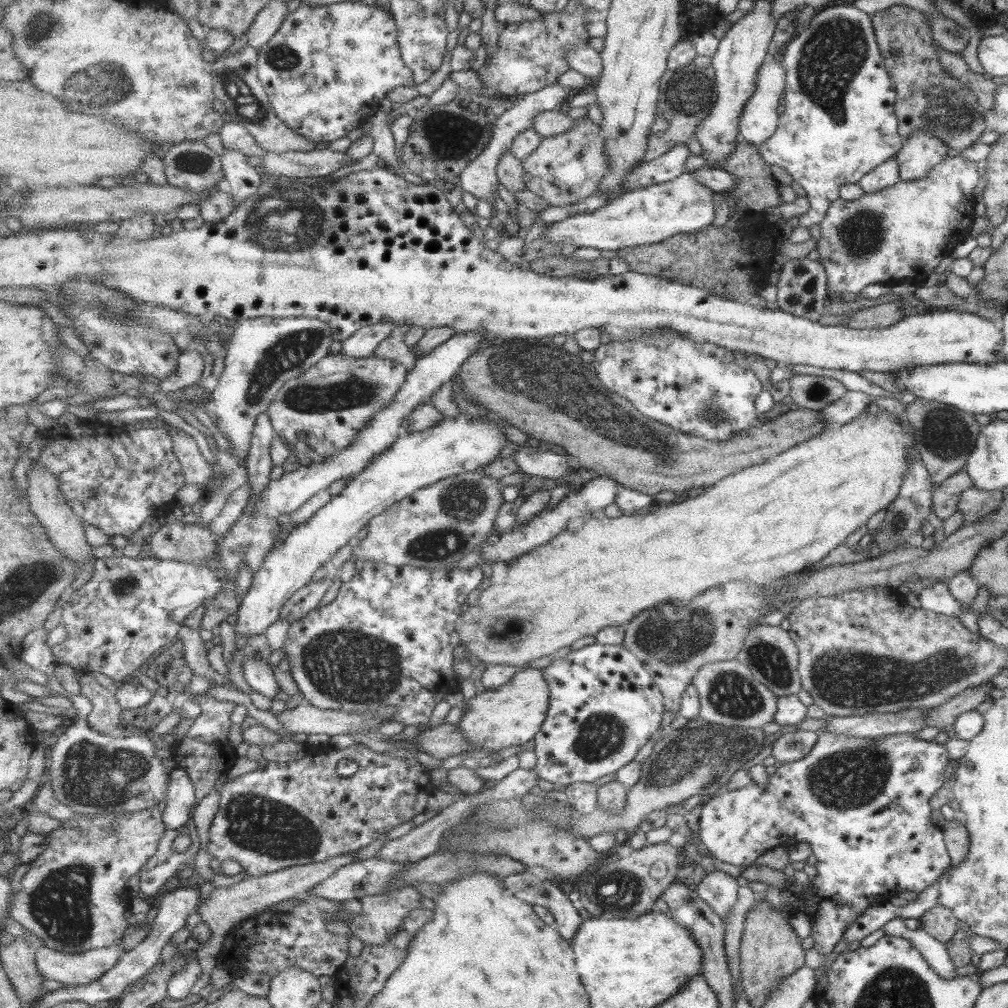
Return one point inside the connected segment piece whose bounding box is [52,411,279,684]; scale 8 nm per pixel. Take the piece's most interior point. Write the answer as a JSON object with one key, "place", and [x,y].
{"place":[131,608]}

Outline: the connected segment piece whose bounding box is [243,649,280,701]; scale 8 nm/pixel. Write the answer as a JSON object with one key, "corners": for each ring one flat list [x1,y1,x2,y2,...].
{"corners":[[248,649,243,663,243,673,247,684,272,701,280,689,269,663,264,662,257,654,251,657]]}

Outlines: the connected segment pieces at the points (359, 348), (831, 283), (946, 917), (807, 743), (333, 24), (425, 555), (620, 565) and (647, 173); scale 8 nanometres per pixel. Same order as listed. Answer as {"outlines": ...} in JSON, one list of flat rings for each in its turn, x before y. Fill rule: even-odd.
{"outlines":[[[379,322,365,326,359,332,355,332,353,337,342,342,341,354,345,358,368,358,375,355,377,347,385,341,395,329,393,322]],[[959,155,945,156,923,178,899,180,877,192,863,193,854,200,837,198,830,201,818,224,820,237,816,242,816,250,819,254,817,260,826,274,826,288,829,293,834,293,833,298,837,298,843,290,858,295,861,288,868,284,893,285,905,282,911,288,921,285,956,243,955,236,967,230,971,224,974,218,974,188,980,169,980,164]],[[938,903,925,911,918,920,921,922,921,929,943,944,953,937,957,929,954,914]],[[795,729,784,733,772,742,769,761,786,763,799,760,811,750,817,737,817,731]],[[361,1,325,6,300,4,289,13,282,27,265,46,258,49,258,77,272,102,273,110,291,130,314,143,345,138,383,109,387,92,397,86,415,86,413,71,403,60,398,28,392,11]],[[479,470,443,479,374,516,366,526,366,537,353,544,350,559,357,566,365,560,376,560,393,566,443,569,477,551,495,532,495,520,503,502,503,484]],[[879,411,876,414,859,413,853,420,845,424,825,428,821,433,814,434,806,441,803,441,779,454,765,460,762,464,739,470,730,476,723,477,714,485,706,487,696,497,686,498,678,502,664,504,658,507,655,512,645,511,644,513,627,515,622,514,620,517,609,518,603,511,599,511,594,516,589,516,576,523,572,528,558,534,554,539,542,544,538,549,520,556,511,562,508,568,507,577,498,584,491,584,485,590,482,590,475,604,462,614,462,618,456,629,460,636,461,646,467,645,469,652,482,660,487,665,513,665,520,667,555,653,559,648,567,648,583,638,583,636,596,636,596,634,608,626,626,626,627,622,633,620,639,613,645,610,657,608,657,606,671,605,677,608,683,608,693,602,693,598,699,596,703,590,709,587,724,585,727,581,741,581,746,583,755,583,764,585,770,583,773,579,783,575,801,571,807,566,821,560,829,550,833,550,839,544,842,544,851,534,855,532,862,524,867,522,870,516,875,512,885,509,890,502,895,500,898,495,899,487,905,477,905,455,908,448,914,444,912,430,905,422,905,425,888,412],[509,620,507,634,501,636,505,638,505,644,489,644,489,624,497,626,497,622]],[[678,144,667,154,633,169,623,180,621,192,626,193,652,184,675,180,686,172,685,163,691,155,690,148,686,144]]]}

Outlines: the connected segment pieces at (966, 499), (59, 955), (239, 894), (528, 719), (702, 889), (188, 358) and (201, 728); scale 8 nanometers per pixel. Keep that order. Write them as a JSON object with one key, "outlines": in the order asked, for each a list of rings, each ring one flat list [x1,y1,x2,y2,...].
{"outlines":[[[971,486,961,492,956,511,962,514,962,524,972,524,974,520,980,520,997,510,1001,501,1000,489,987,492]],[[120,940,107,949,93,949,87,953,63,953,48,947,37,952,37,969,46,978,77,986,99,980,121,960,125,946]],[[345,854,327,859,324,862,295,866,263,876,247,875,238,884,232,884,227,888,214,889,209,898,198,908,201,922,207,924,209,930,211,930,211,938,207,942,200,941,198,948,194,952,197,958,199,958,203,974,195,982,191,994,198,993,201,988,208,984,211,970,215,967,216,956,223,952,225,934,231,932,231,927,242,923,248,917,253,917,258,910,265,910,265,908,269,908,273,904,279,904,283,900,291,900,291,898,301,900,311,889,315,889,315,887,321,885,327,879,331,879,340,869,355,863,355,854]],[[524,668,512,679,497,689,485,690,471,697,464,713,457,723,476,750,501,750,511,746,523,745,535,738,547,720,551,691,543,668]],[[714,871,698,884,699,898,706,902,720,918,724,926,724,918,736,901,736,891,740,882,720,871]],[[194,350,182,352,179,356,179,365,177,371,171,377,160,380,157,385,160,393,189,391,189,387,195,386,203,379,203,370,205,370,205,360,203,356]],[[188,694,190,699,197,702,201,708,200,714,187,730,183,739,173,747,172,759,177,767,187,770,196,788,197,805,203,798,213,792,217,780,228,774,230,768,239,760,235,754,234,746,229,742,229,730,233,726,232,714,239,706,235,702,219,701,209,698,208,695]]]}

